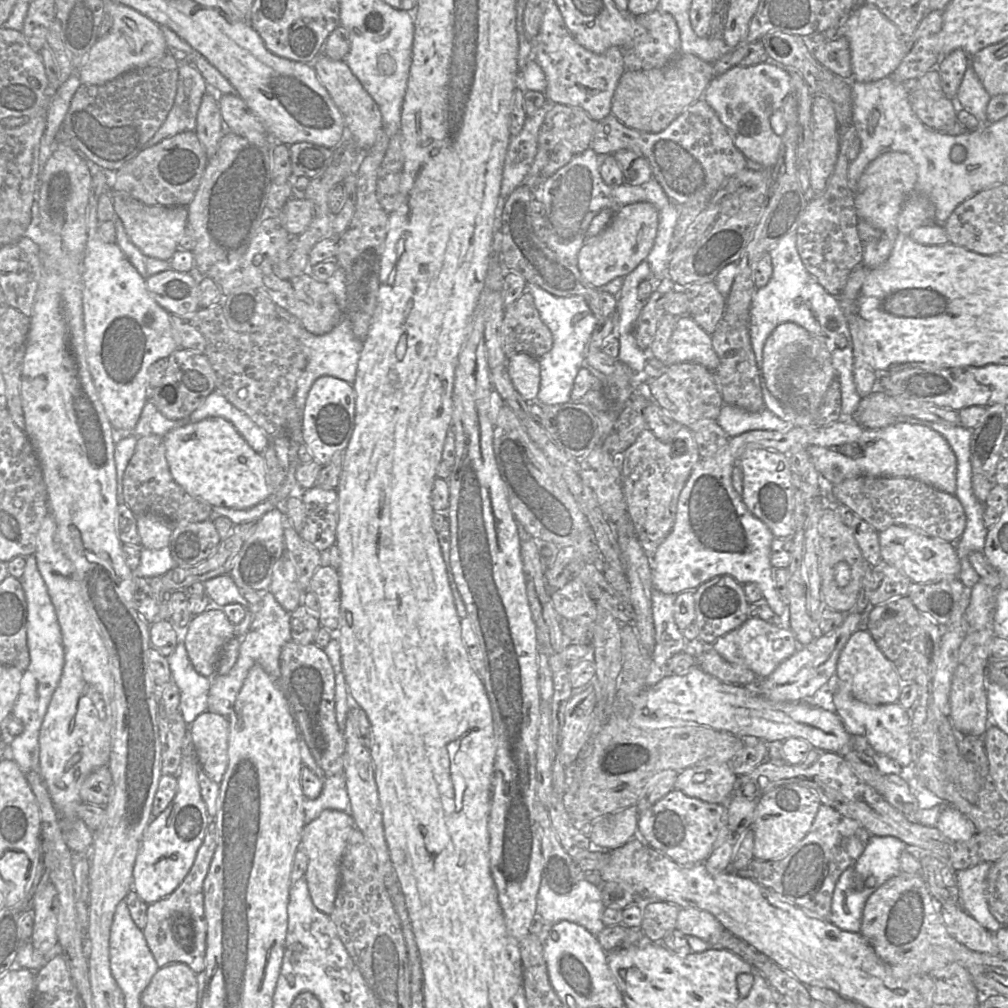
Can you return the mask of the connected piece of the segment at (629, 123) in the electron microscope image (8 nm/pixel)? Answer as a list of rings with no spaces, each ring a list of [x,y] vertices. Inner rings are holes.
[[[679,53],[661,68],[625,70],[616,87],[611,112],[629,128],[647,133],[661,132],[687,107],[702,99],[714,76],[713,64],[684,53]]]

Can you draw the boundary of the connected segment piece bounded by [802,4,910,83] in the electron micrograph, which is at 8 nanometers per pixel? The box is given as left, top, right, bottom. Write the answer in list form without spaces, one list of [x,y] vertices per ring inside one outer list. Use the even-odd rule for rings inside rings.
[[[862,4],[856,7],[835,28],[830,28],[820,34],[802,37],[810,51],[811,45],[845,37],[850,46],[851,79],[864,83],[874,82],[891,76],[910,49],[910,40],[904,38],[898,27],[876,6],[870,4]]]

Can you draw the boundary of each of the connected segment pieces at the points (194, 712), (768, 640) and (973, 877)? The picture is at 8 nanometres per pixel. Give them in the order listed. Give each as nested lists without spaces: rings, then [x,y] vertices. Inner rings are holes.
[[[182,642],[178,643],[175,651],[166,658],[172,680],[180,691],[179,712],[189,726],[200,714],[207,711],[211,678],[196,672]]]
[[[749,617],[738,628],[719,637],[712,647],[726,661],[746,667],[765,679],[798,650],[798,645],[791,629],[778,627],[759,617]]]
[[[982,862],[956,872],[961,908],[991,933],[1002,927],[990,913],[986,897],[987,876],[992,863]]]

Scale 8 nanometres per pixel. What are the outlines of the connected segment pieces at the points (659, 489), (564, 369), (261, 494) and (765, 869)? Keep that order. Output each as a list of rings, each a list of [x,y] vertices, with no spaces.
[[[644,429],[636,441],[623,453],[622,477],[623,489],[628,513],[645,553],[653,557],[659,545],[673,528],[677,503],[693,467],[701,458],[693,432],[675,433],[672,438],[683,439],[687,451],[682,456],[672,452],[671,444],[658,439],[653,432]]]
[[[535,284],[526,285],[533,296],[540,318],[553,336],[552,348],[539,358],[540,387],[537,399],[544,404],[554,405],[570,401],[574,380],[586,364],[588,343],[597,324],[597,319],[582,296],[554,296]]]
[[[211,417],[170,430],[164,437],[174,481],[190,496],[212,507],[245,510],[270,496],[265,459],[224,418]]]
[[[822,804],[808,834],[785,857],[776,860],[753,859],[746,870],[748,877],[781,896],[780,898],[819,917],[827,919],[831,913],[832,896],[841,874],[861,856],[871,834],[857,820],[844,816],[831,806]]]

